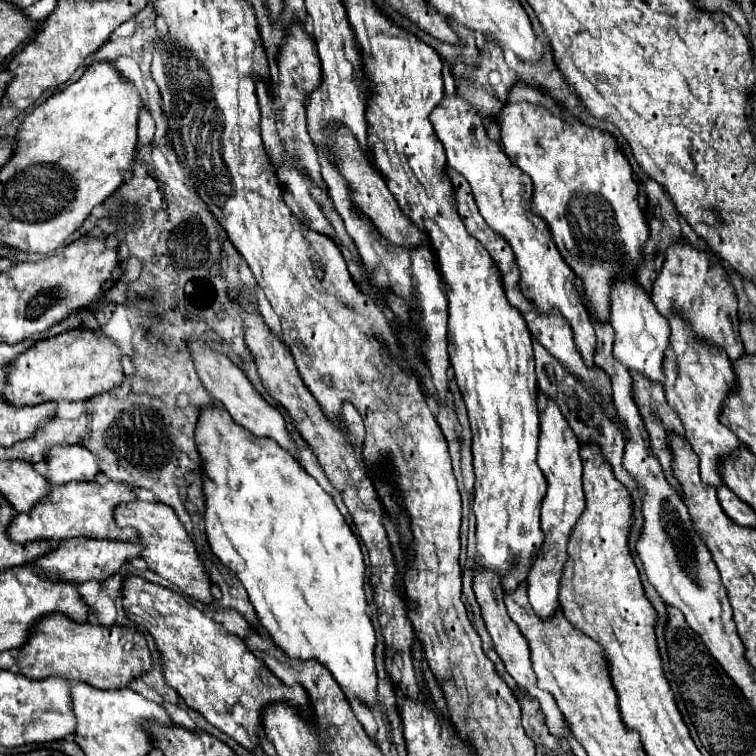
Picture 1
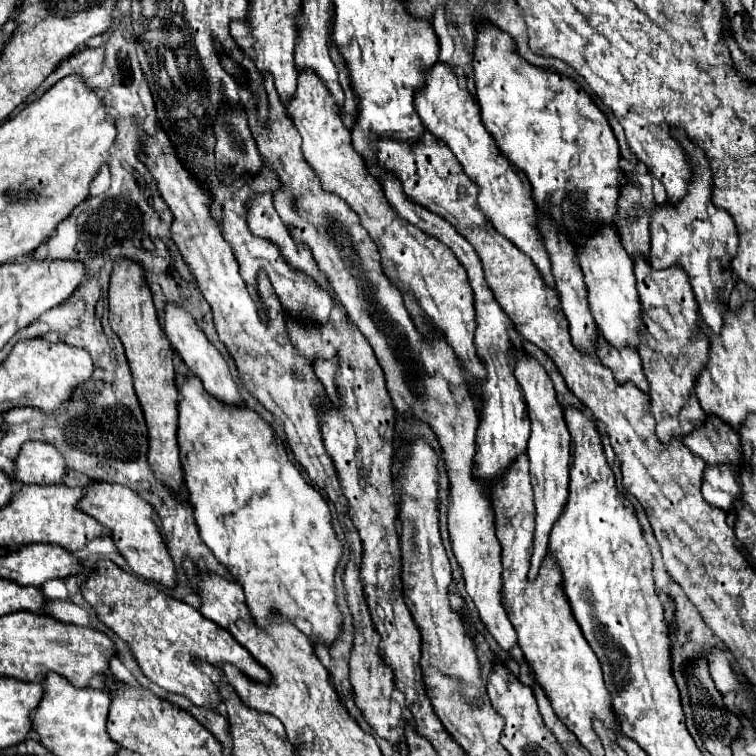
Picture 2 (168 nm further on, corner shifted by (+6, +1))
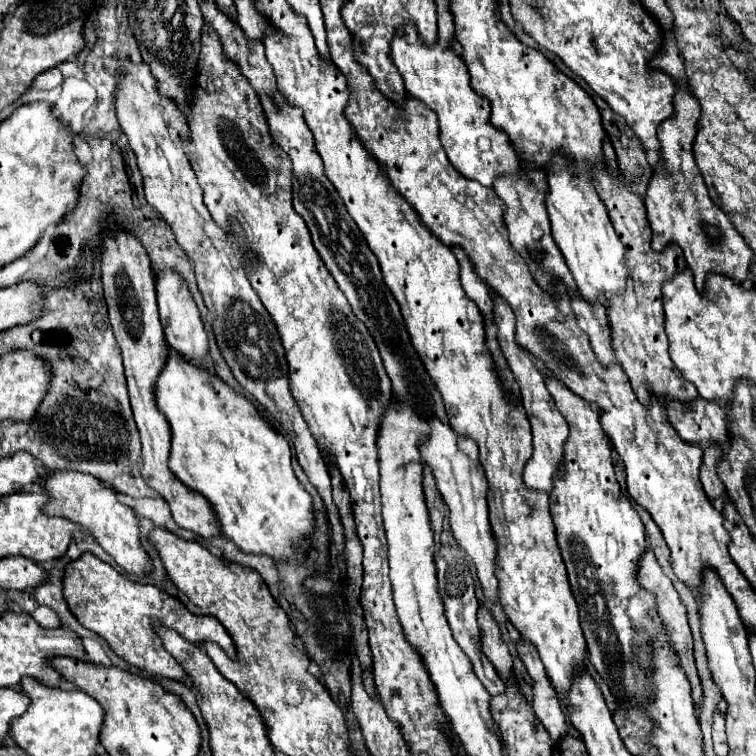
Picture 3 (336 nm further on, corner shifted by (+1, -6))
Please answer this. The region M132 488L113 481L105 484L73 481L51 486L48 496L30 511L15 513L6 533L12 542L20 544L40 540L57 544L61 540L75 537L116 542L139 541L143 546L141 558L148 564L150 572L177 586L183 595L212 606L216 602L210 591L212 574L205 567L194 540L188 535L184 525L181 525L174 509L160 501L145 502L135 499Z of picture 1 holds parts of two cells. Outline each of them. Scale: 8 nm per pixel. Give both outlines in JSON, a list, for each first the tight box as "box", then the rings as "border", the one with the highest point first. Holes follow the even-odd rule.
[{"box":[6,481,139,544],"border":[[[73,481],[64,485],[51,486],[48,496],[33,506],[30,511],[15,513],[6,533],[12,542],[20,544],[40,540],[57,544],[61,540],[75,537],[116,542],[139,541],[136,530],[131,527],[120,528],[114,521],[114,508],[122,502],[135,499],[132,488],[113,481],[105,484],[97,484],[94,481]]]},{"box":[114,499,216,606],"border":[[[133,499],[122,502],[114,508],[114,521],[116,521],[116,526],[120,528],[131,527],[137,531],[139,543],[143,546],[141,558],[148,564],[147,567],[150,572],[168,580],[177,586],[183,595],[190,596],[196,602],[210,606],[216,602],[210,591],[212,574],[205,567],[194,540],[188,535],[184,525],[181,525],[171,506],[160,501],[145,502],[144,500]]]}]

